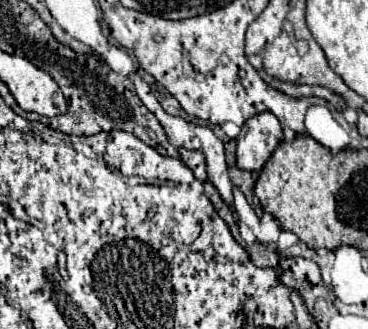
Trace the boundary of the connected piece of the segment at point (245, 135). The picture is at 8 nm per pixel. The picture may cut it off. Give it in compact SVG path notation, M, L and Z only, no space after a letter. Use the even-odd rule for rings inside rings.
M271 112L249 118L237 136L237 166L251 172L261 170L281 140L283 128Z

